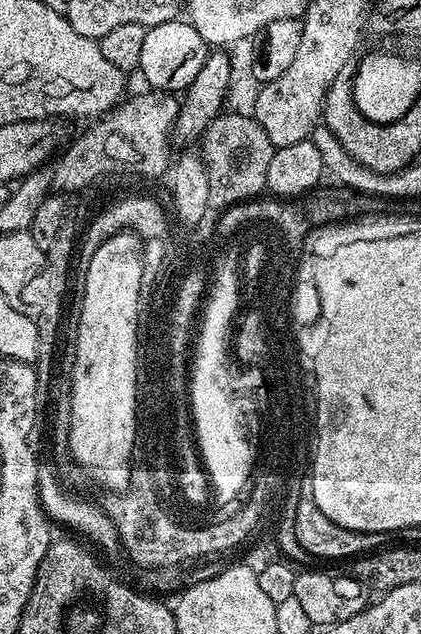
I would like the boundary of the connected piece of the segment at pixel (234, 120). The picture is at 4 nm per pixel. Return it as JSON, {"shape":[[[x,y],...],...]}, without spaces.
{"shape":[[[229,112],[220,113],[206,128],[198,146],[199,153],[204,156],[210,180],[211,205],[227,208],[263,195],[266,190],[266,168],[270,168],[273,149],[270,136],[262,132],[255,118]]]}

